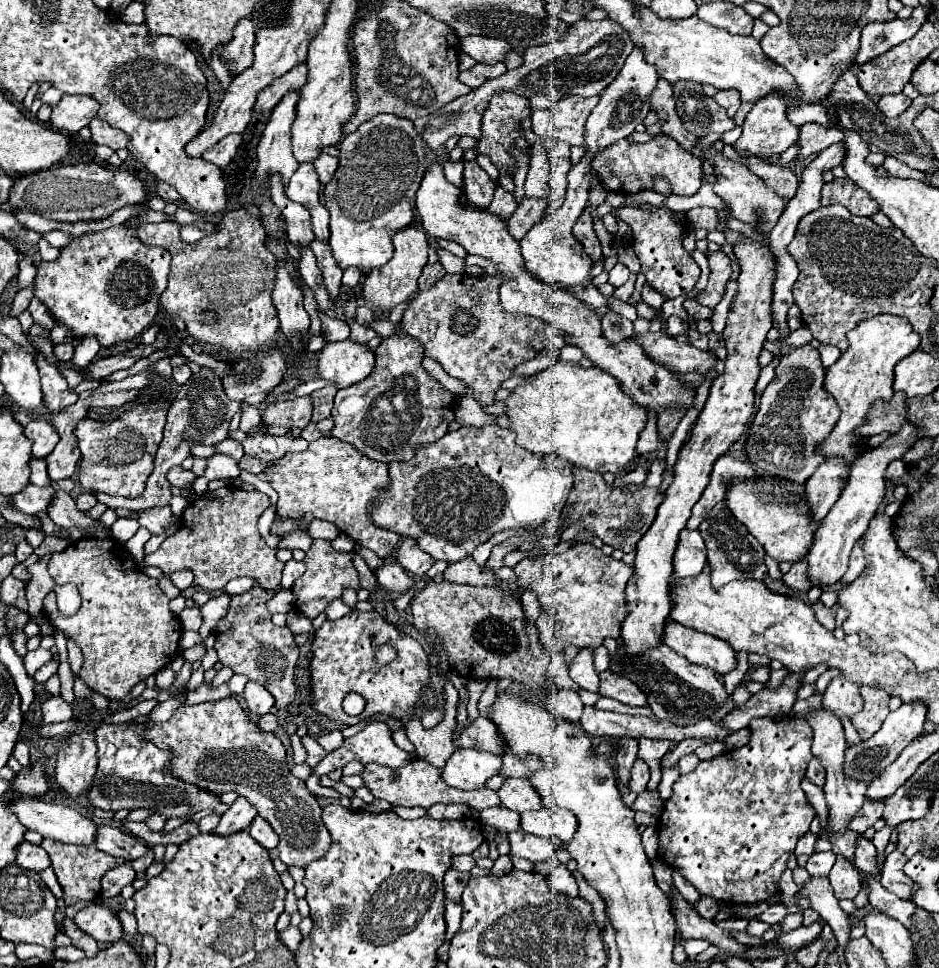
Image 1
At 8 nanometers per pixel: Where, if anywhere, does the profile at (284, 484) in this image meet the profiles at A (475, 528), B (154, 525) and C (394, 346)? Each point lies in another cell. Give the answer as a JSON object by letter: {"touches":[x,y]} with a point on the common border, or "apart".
{"A":{"touches":[376,500]},"B":"apart","C":{"touches":[358,450]}}

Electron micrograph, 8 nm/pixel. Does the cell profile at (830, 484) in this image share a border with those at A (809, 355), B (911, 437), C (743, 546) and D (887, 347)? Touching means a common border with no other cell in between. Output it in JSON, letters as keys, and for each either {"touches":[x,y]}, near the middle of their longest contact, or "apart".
{"A":{"touches":[814,472]},"B":{"touches":[837,499]},"C":"apart","D":{"touches":[841,460]}}

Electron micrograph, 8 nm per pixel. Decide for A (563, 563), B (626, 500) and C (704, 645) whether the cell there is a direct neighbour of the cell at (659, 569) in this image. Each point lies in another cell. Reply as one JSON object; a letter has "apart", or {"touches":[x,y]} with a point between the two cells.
{"A":{"touches":[625,603]},"B":{"touches":[651,523]},"C":{"touches":[663,630]}}

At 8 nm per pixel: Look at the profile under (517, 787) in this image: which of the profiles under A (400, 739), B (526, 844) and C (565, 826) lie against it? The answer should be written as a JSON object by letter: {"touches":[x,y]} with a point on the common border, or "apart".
{"A":"apart","B":"apart","C":{"touches":[533,809]}}

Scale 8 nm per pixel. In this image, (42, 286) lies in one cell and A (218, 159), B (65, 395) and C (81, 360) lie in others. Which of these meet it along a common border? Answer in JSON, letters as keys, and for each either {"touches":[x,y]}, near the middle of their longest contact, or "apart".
{"A":"apart","B":"apart","C":{"touches":[95,338]}}

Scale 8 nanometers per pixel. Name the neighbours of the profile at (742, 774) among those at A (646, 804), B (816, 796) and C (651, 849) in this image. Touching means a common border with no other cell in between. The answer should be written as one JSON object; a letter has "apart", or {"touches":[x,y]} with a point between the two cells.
{"A":{"touches":[662,809]},"B":{"touches":[807,797]},"C":{"touches":[659,840]}}

